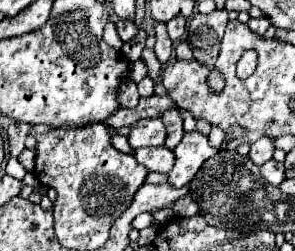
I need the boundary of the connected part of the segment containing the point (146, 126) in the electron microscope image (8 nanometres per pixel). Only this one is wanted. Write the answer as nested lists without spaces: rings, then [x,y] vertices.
[[[159,117],[141,119],[139,123],[131,125],[131,133],[129,133],[127,139],[129,139],[131,149],[159,147],[159,145],[165,143],[165,125]]]

